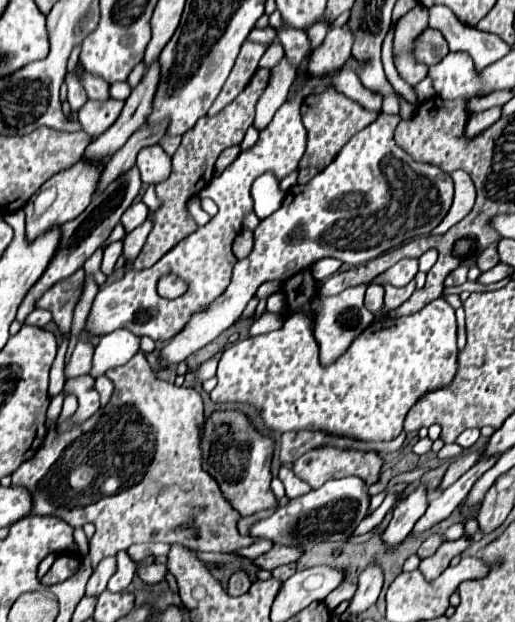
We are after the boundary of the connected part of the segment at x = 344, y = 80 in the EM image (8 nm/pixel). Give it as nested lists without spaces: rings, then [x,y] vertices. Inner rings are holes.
[[[316,23],[308,29],[310,51],[308,51],[306,59],[296,69],[300,83],[296,85],[296,93],[292,95],[292,99],[288,99],[276,111],[272,123],[260,133],[258,143],[252,149],[242,151],[236,157],[236,161],[226,167],[226,171],[222,175],[212,179],[200,191],[200,195],[214,195],[214,203],[218,205],[218,215],[212,217],[212,221],[208,225],[198,227],[198,231],[194,235],[188,235],[184,239],[184,243],[178,243],[172,251],[168,251],[150,269],[144,269],[144,271],[130,269],[130,271],[126,271],[126,275],[122,279],[100,287],[100,291],[94,299],[92,311],[88,315],[88,321],[86,321],[88,337],[102,337],[116,329],[128,329],[140,337],[148,335],[154,341],[170,341],[178,331],[182,331],[182,327],[190,321],[190,315],[194,315],[194,311],[200,311],[202,307],[206,307],[206,303],[214,301],[218,295],[222,295],[222,291],[226,289],[226,283],[230,283],[230,271],[236,263],[236,257],[232,253],[232,241],[242,231],[244,215],[252,211],[250,187],[252,187],[254,179],[258,175],[262,175],[264,171],[274,171],[276,177],[282,179],[288,173],[296,171],[296,167],[304,155],[306,131],[300,121],[300,105],[308,95],[318,95],[318,93],[326,91],[328,87],[334,87],[336,91],[340,91],[342,95],[350,97],[352,101],[360,103],[362,107],[366,107],[370,111],[382,109],[382,95],[362,87],[360,79],[356,77],[356,73],[352,69],[346,69],[346,71],[338,69],[338,71],[330,71],[322,77],[310,77],[308,57],[314,49],[318,49],[324,43],[326,33],[328,33],[326,23]],[[168,273],[174,273],[188,283],[188,291],[182,297],[172,299],[172,301],[168,301],[156,293],[158,279]]]

